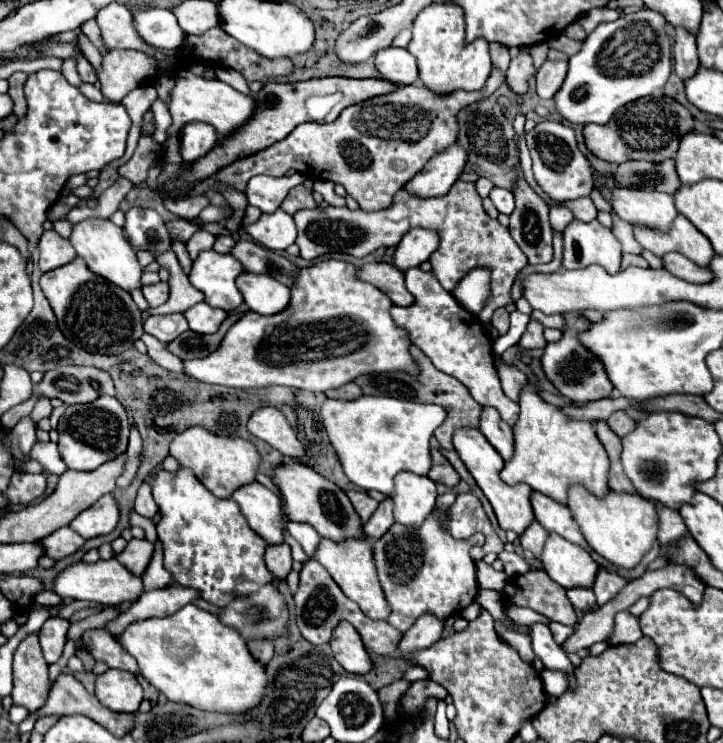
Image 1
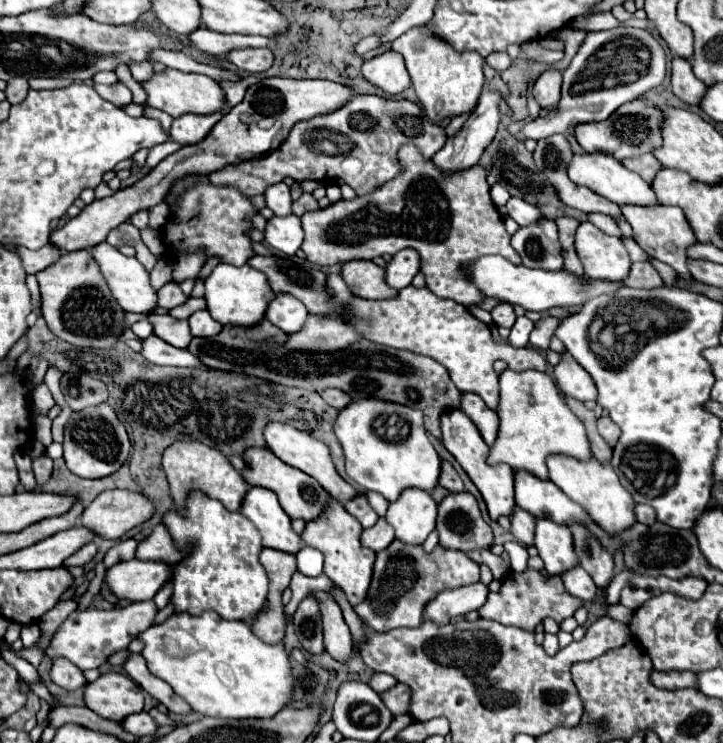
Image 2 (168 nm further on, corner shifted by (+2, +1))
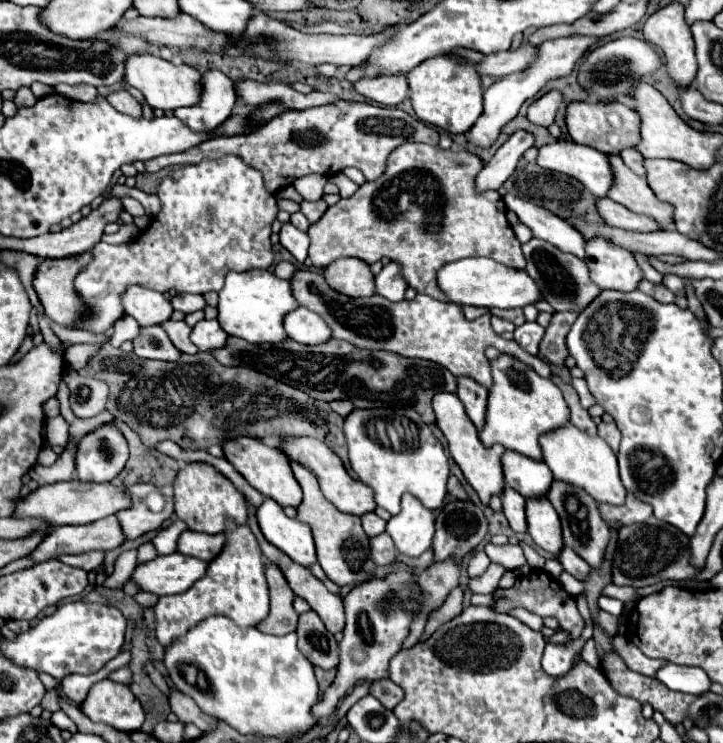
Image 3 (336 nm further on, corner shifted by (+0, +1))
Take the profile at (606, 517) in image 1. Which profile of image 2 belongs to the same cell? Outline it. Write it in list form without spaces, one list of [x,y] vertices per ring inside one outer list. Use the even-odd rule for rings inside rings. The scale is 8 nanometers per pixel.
[[[549,458],[547,466],[549,466],[551,482],[555,482],[567,498],[581,504],[585,508],[585,512],[591,516],[591,520],[605,534],[617,536],[637,522],[637,516],[635,516],[637,504],[631,498],[631,494],[627,494],[627,490],[623,490],[611,464],[603,466],[603,464],[595,462],[595,458],[593,458],[593,462],[575,462],[573,458]]]

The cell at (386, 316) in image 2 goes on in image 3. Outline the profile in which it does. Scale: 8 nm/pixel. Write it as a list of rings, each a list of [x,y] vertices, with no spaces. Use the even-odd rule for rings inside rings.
[[[297,270],[297,274],[291,280],[291,286],[293,286],[293,296],[299,300],[299,304],[317,312],[329,324],[329,328],[333,330],[333,338],[345,340],[353,346],[367,348],[367,350],[387,350],[403,358],[431,360],[445,366],[455,376],[461,374],[471,376],[485,388],[491,386],[489,360],[485,358],[487,346],[495,346],[499,352],[523,360],[527,366],[531,366],[533,370],[537,370],[537,374],[545,378],[551,376],[551,368],[543,358],[531,356],[515,340],[503,340],[501,336],[495,334],[495,330],[491,328],[489,312],[469,322],[465,320],[459,306],[453,306],[451,302],[439,302],[423,294],[417,294],[411,302],[401,300],[395,304],[381,296],[347,298],[343,294],[337,294],[333,288],[329,288],[323,274],[309,272],[309,270]]]

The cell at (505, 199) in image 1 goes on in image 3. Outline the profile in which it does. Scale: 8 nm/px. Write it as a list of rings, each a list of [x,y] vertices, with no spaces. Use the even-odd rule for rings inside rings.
[[[513,194],[503,198],[505,206],[513,210],[519,220],[531,228],[533,236],[557,246],[561,252],[573,254],[577,258],[585,258],[585,240],[583,236],[573,230],[565,220],[551,214],[549,210],[541,210],[541,206],[533,206],[533,202],[525,202]]]

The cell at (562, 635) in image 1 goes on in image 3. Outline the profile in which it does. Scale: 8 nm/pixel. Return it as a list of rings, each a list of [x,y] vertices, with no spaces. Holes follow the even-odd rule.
[[[590,638],[585,642],[581,651],[581,656],[588,664],[594,668],[600,669],[601,661],[598,657],[595,647],[595,640],[593,638]]]

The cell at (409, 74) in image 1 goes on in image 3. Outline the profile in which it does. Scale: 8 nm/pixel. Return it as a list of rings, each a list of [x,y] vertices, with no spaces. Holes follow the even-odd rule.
[[[399,74],[397,78],[365,78],[355,82],[355,90],[371,102],[383,106],[397,106],[405,100],[409,86],[407,76]]]

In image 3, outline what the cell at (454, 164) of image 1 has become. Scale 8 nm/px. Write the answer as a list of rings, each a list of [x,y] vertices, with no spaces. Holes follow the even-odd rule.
[[[577,36],[577,38],[555,38],[555,40],[549,40],[545,44],[539,46],[539,54],[537,58],[521,72],[515,72],[515,74],[509,74],[505,76],[503,80],[495,82],[489,86],[489,90],[483,94],[485,98],[485,110],[483,114],[479,116],[479,120],[473,124],[473,128],[465,134],[467,140],[475,146],[481,146],[481,148],[487,148],[491,146],[499,132],[501,132],[501,126],[505,126],[507,122],[511,122],[521,104],[527,100],[527,98],[533,98],[549,80],[555,80],[555,78],[563,78],[563,76],[569,76],[575,68],[575,64],[581,60],[581,56],[599,42],[599,38],[593,38],[593,36]]]

